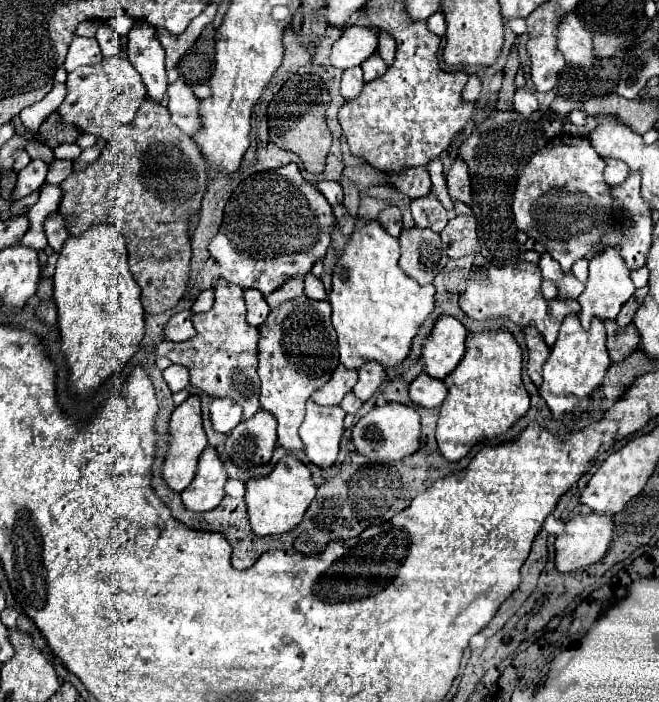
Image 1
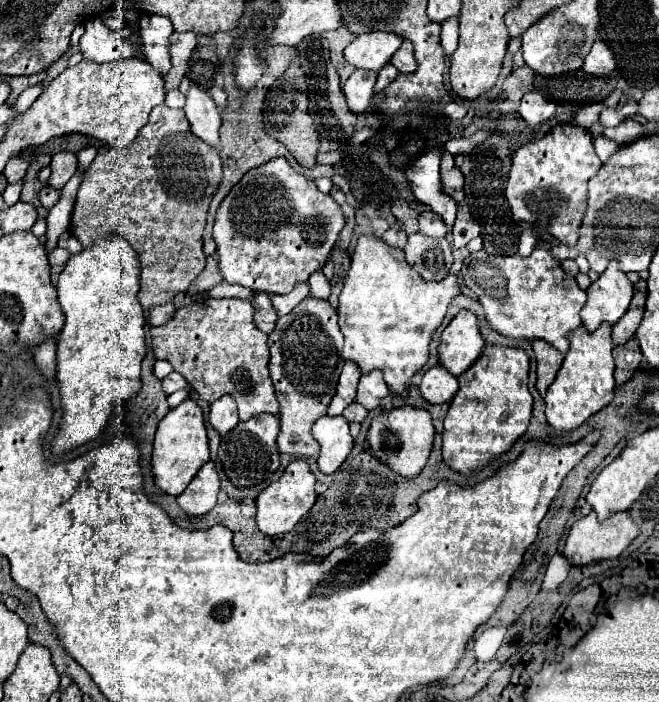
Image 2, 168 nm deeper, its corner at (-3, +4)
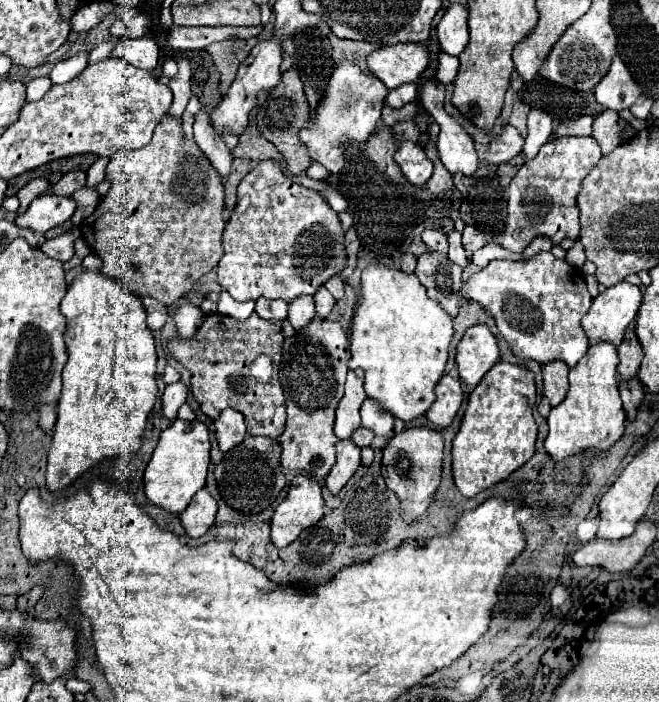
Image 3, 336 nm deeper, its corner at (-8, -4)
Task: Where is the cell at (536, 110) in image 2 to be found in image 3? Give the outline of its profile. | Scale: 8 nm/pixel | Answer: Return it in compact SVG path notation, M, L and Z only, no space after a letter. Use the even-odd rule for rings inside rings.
M531 110L529 120L527 120L527 128L529 128L529 134L525 138L523 156L525 156L525 160L531 160L539 152L539 148L549 140L549 136L553 132L551 116L541 110Z

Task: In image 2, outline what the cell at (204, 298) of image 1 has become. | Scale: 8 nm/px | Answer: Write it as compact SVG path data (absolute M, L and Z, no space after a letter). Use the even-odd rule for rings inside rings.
M218 282L214 288L210 288L206 292L206 298L242 298L242 300L250 300L254 296L254 290L236 286L236 284L228 284L228 282Z

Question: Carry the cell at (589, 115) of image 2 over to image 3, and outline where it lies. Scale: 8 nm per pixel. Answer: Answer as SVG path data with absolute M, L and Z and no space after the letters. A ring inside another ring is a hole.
M583 116L571 122L563 122L559 124L559 128L555 130L555 136L591 136L591 124L593 124L593 116Z

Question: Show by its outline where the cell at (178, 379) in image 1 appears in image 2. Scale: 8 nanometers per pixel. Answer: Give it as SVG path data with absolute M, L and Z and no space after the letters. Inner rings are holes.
M172 372L170 376L166 376L162 380L162 386L164 386L164 392L166 394L172 394L176 390L182 390L182 388L188 388L188 382L178 374L178 372Z

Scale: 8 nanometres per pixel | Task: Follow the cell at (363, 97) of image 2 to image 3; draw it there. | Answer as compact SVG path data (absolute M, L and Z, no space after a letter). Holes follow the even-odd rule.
M343 60L339 66L333 68L321 102L317 104L315 112L309 114L307 124L299 132L301 140L309 148L311 160L323 164L329 176L341 172L345 162L345 148L349 144L365 144L371 134L375 134L387 92L389 90L379 78L375 78L373 74L365 74L357 64L349 60Z

